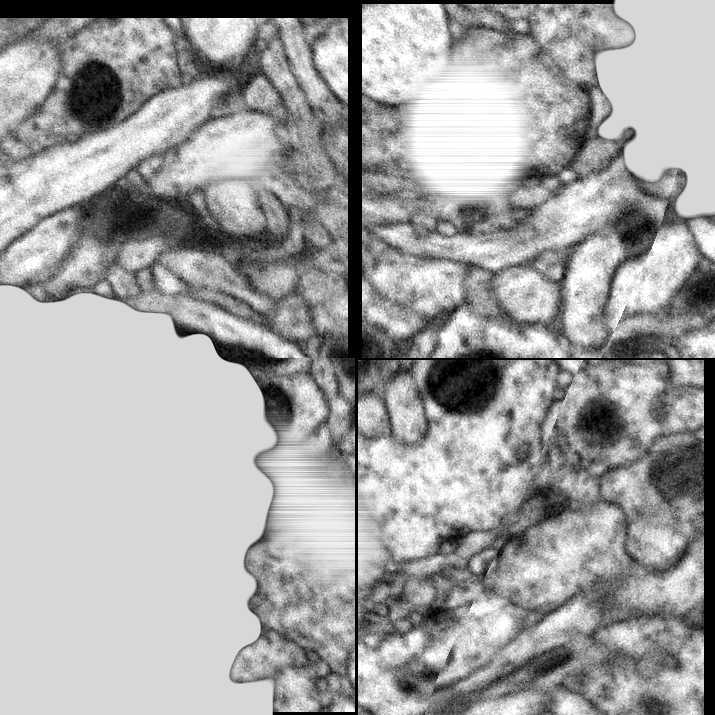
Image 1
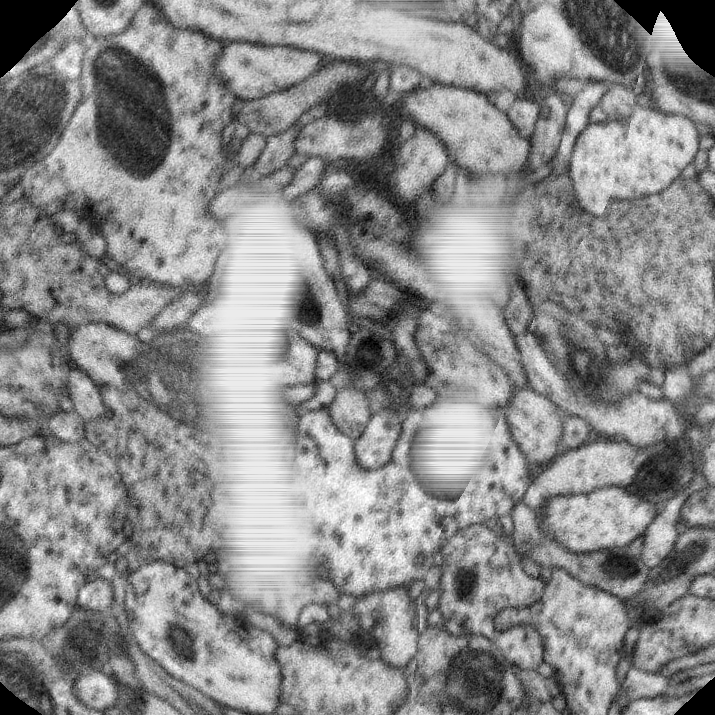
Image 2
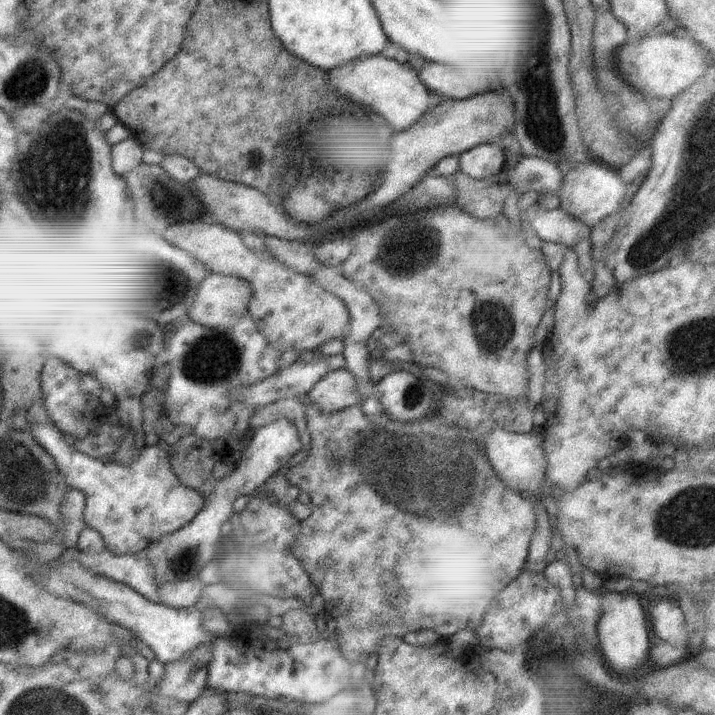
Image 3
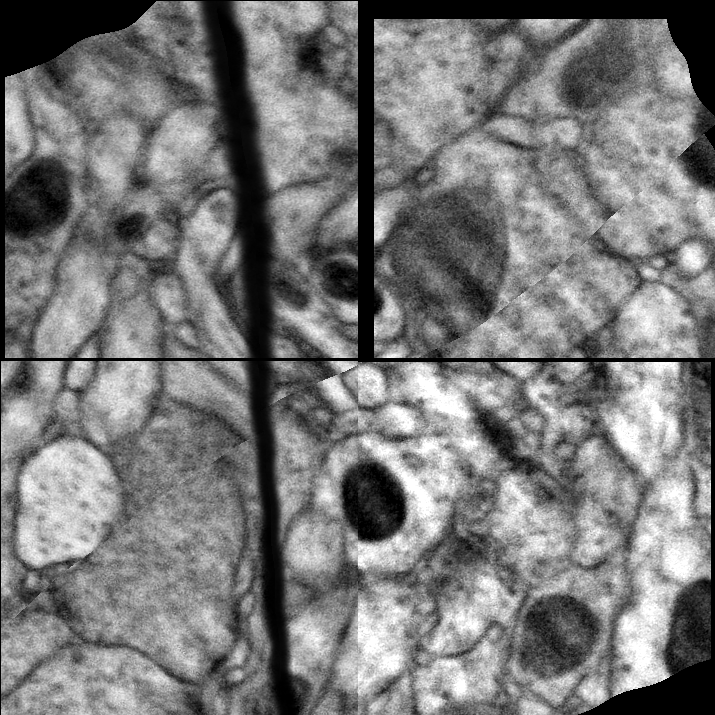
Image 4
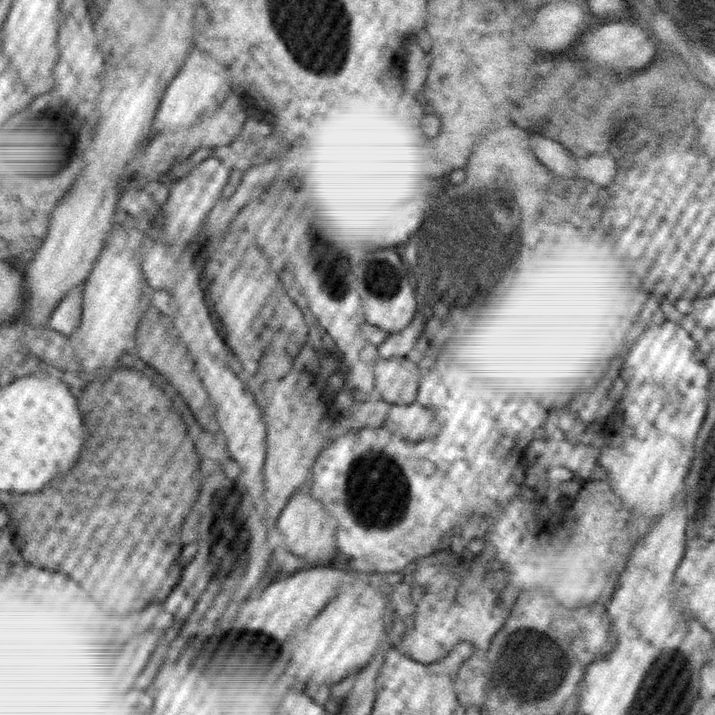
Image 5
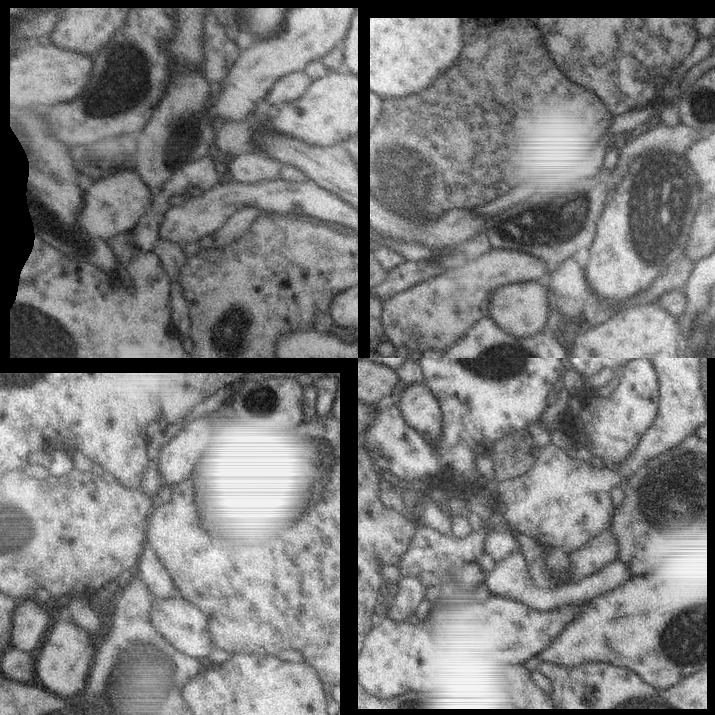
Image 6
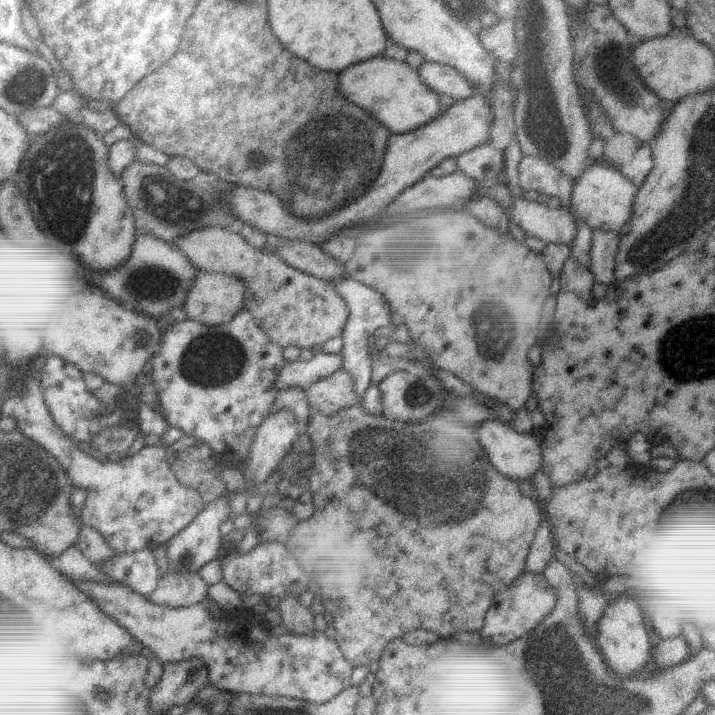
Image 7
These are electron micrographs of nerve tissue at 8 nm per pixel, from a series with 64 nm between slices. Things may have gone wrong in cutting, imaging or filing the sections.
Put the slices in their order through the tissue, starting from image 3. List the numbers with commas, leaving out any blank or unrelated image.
3, 7, 6, 4, 5, 2, 1

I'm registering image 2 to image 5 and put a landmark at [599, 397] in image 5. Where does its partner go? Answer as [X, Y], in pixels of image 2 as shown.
[226, 588]

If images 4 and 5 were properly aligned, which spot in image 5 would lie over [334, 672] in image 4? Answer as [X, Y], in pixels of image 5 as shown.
[306, 645]

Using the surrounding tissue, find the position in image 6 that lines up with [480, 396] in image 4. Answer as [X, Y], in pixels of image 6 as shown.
[416, 483]

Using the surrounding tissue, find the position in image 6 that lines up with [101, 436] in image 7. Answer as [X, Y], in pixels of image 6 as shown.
[603, 437]

